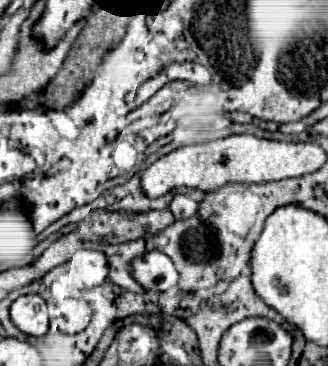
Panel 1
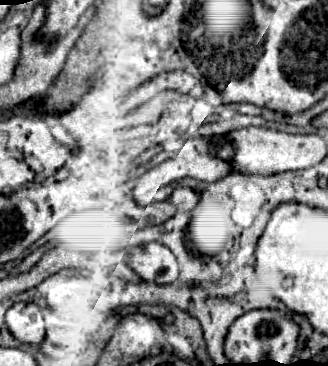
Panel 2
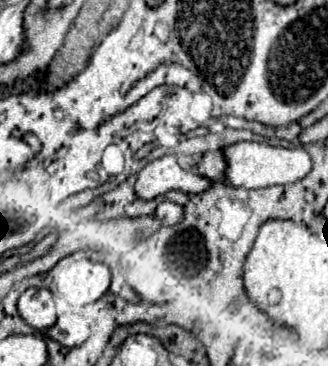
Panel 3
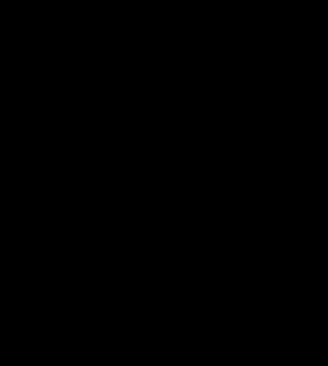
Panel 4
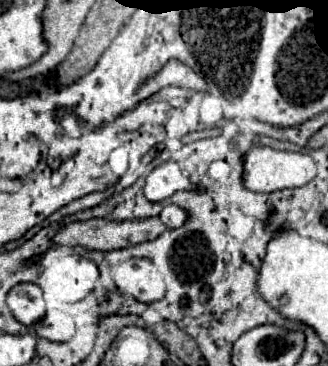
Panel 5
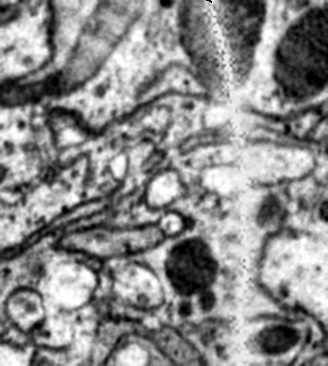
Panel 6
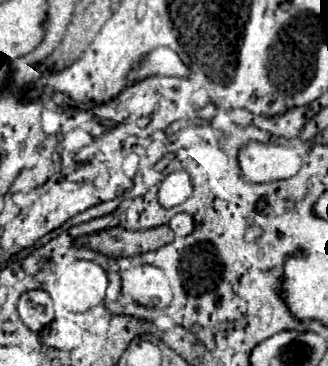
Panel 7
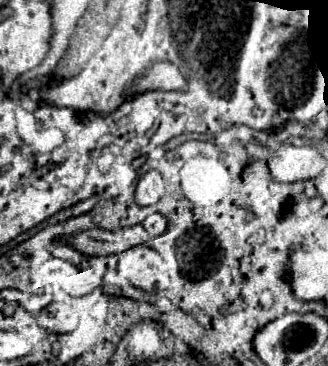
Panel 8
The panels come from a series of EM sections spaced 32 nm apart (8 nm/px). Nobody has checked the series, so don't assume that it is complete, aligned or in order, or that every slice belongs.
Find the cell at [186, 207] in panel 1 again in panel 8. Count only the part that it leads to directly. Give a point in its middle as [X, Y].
[156, 225]

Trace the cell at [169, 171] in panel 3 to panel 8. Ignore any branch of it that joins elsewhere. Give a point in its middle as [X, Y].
[150, 191]

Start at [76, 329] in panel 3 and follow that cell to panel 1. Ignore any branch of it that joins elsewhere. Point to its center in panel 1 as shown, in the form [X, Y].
[72, 316]

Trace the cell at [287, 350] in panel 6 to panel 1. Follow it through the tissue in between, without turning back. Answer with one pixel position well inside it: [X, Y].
[258, 350]

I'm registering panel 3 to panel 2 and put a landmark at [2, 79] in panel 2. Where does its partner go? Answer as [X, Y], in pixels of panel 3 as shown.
[1, 57]

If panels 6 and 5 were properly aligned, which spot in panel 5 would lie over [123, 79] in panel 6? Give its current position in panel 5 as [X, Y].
[123, 72]

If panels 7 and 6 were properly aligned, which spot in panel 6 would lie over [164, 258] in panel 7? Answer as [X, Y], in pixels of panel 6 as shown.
[151, 257]

